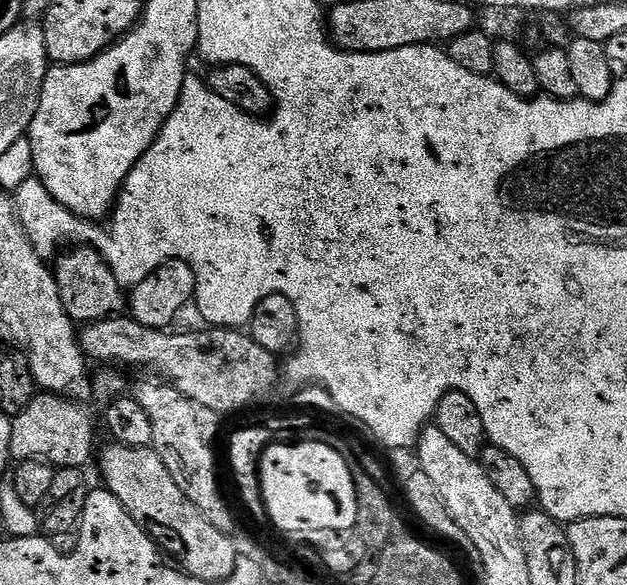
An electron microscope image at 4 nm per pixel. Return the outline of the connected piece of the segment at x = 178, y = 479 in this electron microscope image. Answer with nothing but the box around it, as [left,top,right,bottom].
[134,381,236,534]

